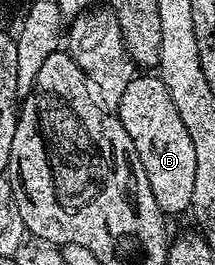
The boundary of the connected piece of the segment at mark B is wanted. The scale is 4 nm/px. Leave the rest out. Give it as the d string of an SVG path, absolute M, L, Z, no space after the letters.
M157 75L135 76L129 87L125 87L117 116L125 131L129 131L129 139L133 139L141 167L145 167L149 179L149 191L153 191L159 210L165 215L186 214L193 199L197 155L189 140L189 131L185 131L185 123L181 123L181 115L177 115L177 107L173 107L173 99L169 99L165 83Z

